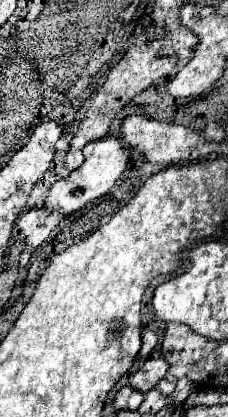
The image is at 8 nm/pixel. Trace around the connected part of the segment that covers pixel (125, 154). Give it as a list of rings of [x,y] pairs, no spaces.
[[[106,135],[102,139],[90,141],[84,147],[84,157],[86,157],[84,163],[76,171],[72,171],[68,177],[64,177],[56,185],[52,185],[44,207],[54,207],[68,215],[68,213],[84,207],[86,203],[92,203],[96,199],[104,197],[114,187],[114,183],[122,177],[122,173],[126,171],[126,167],[130,165],[130,159],[132,159],[130,147],[114,135]]]

